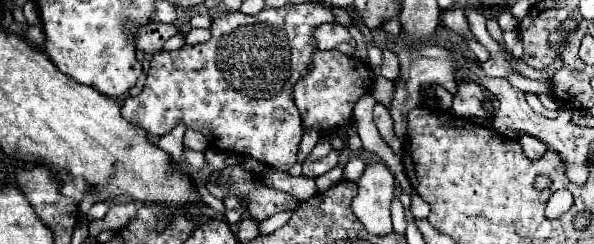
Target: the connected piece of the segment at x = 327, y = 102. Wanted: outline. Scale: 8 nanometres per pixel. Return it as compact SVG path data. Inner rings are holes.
M316 51L310 73L294 85L294 103L302 115L304 131L316 129L322 137L328 137L330 131L346 127L352 119L352 109L356 101L372 89L374 77L370 65L362 59L342 55L340 51Z

